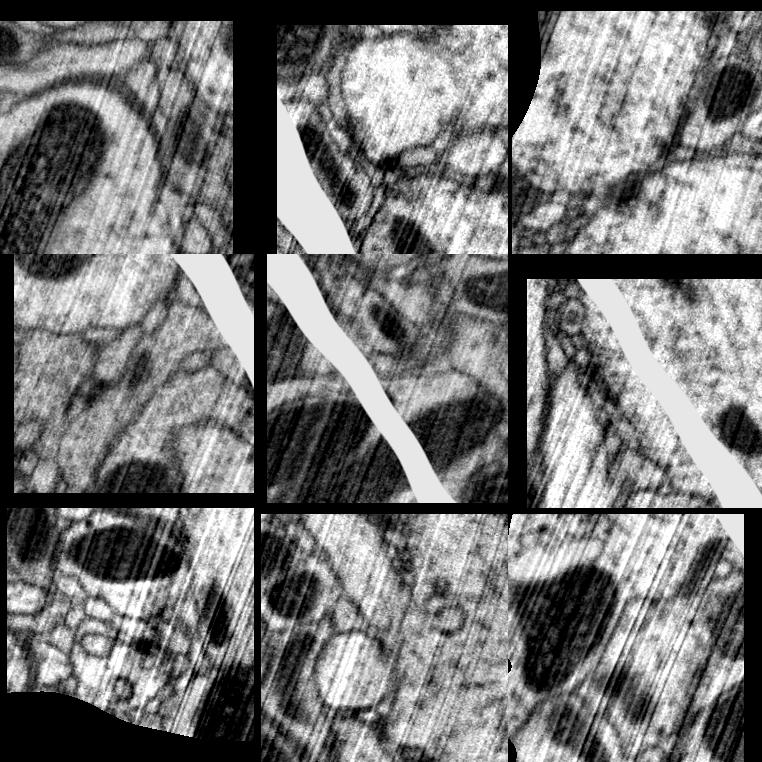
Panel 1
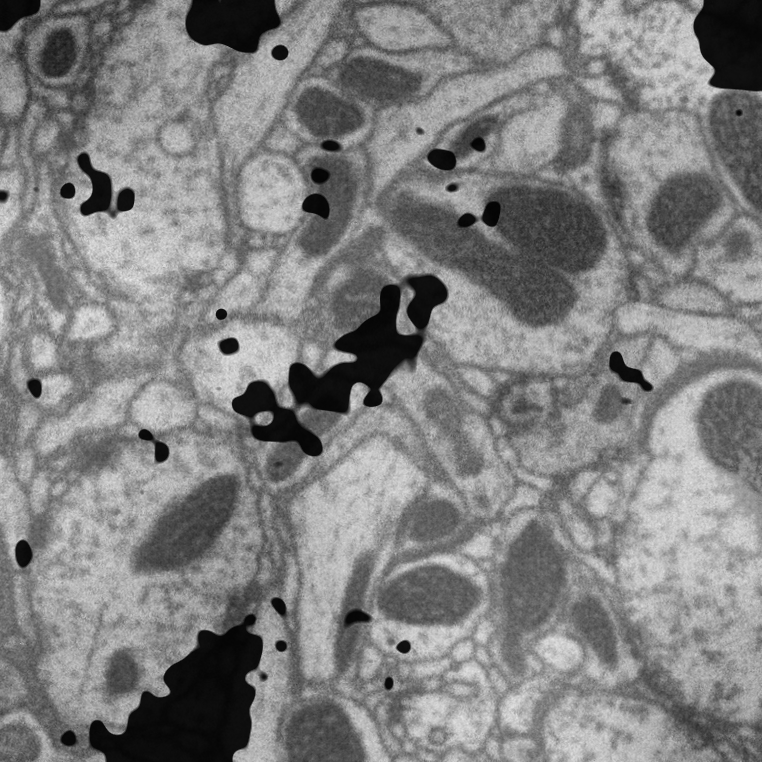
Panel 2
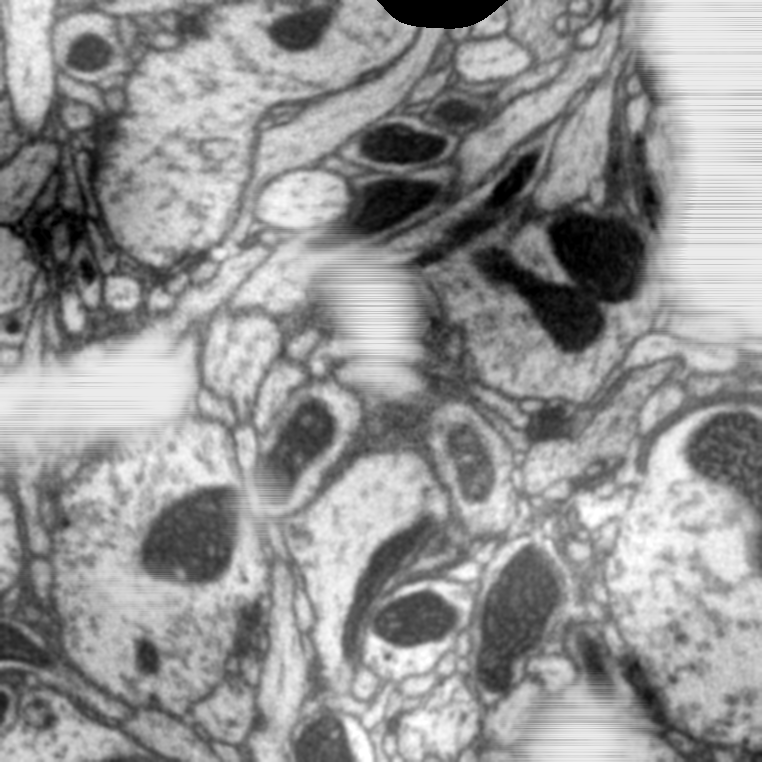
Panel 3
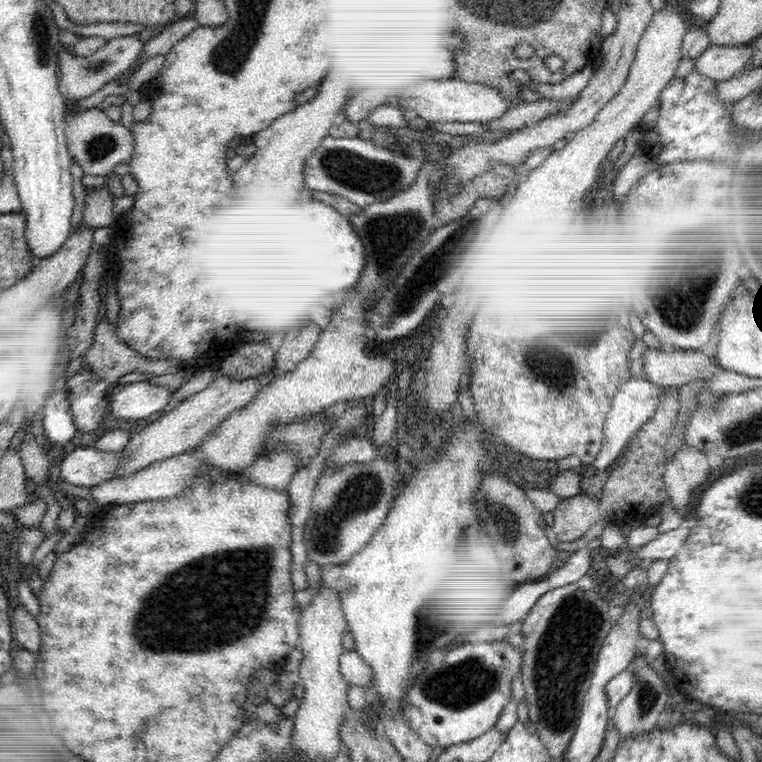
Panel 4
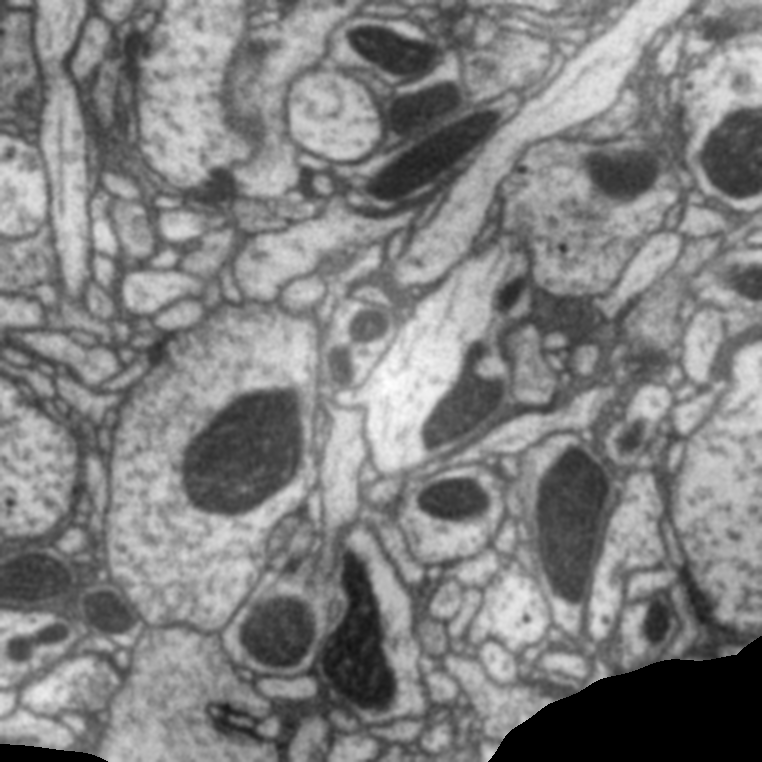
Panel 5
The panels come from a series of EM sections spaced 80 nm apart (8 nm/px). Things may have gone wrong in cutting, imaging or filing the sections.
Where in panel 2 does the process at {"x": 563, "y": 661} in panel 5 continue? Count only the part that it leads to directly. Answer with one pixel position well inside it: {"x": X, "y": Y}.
{"x": 517, "y": 750}

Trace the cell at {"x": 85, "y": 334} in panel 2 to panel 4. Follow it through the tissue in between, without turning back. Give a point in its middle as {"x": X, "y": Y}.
{"x": 134, "y": 401}

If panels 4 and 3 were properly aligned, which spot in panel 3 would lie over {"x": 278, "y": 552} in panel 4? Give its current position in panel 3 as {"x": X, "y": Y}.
{"x": 240, "y": 495}

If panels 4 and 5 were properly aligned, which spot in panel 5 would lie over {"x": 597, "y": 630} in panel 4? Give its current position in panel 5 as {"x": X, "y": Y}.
{"x": 606, "y": 502}

